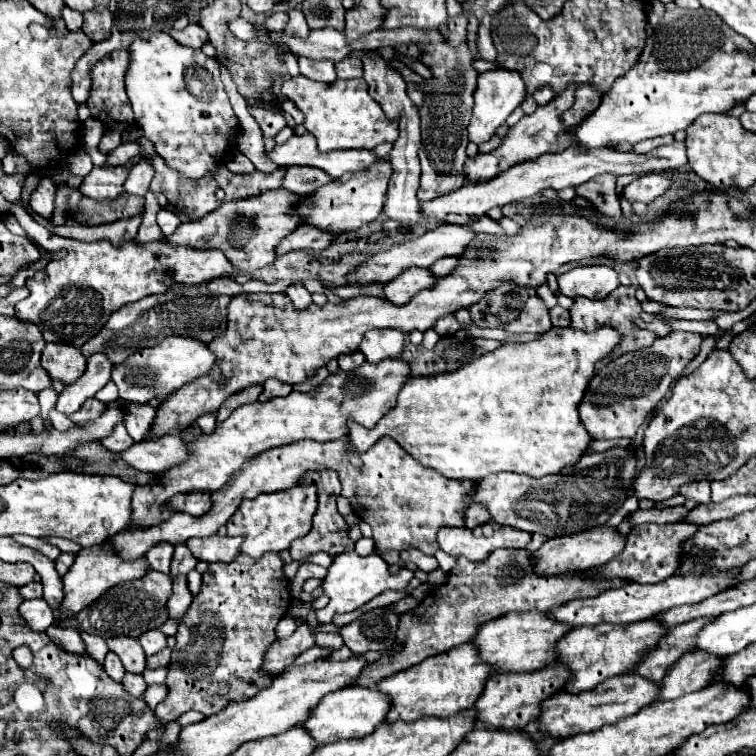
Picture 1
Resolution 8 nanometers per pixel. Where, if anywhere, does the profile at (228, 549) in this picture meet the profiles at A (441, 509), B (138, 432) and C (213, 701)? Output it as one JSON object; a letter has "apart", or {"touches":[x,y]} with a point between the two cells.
{"A":{"touches":[200,536]},"B":"apart","C":{"touches":[225,562]}}

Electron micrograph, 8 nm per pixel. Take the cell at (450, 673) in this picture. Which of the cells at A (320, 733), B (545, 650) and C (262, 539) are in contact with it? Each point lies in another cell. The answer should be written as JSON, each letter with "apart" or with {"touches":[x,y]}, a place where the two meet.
{"A":{"touches":[389,700]},"B":{"touches":[481,659]},"C":"apart"}

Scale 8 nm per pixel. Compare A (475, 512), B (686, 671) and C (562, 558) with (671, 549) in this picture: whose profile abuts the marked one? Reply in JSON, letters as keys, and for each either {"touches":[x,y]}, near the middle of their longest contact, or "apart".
{"A":"apart","B":"apart","C":{"touches":[611,559]}}

